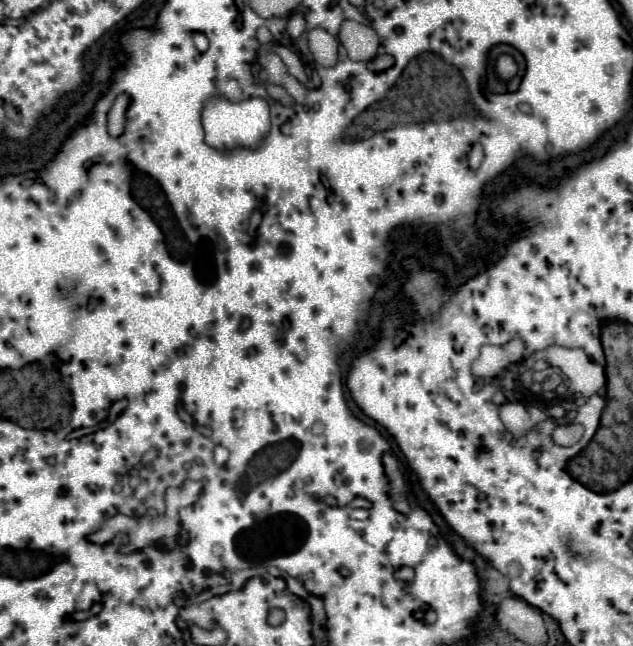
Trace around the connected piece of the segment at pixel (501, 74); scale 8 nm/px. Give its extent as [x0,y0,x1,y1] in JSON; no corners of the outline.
[496,54,518,82]

